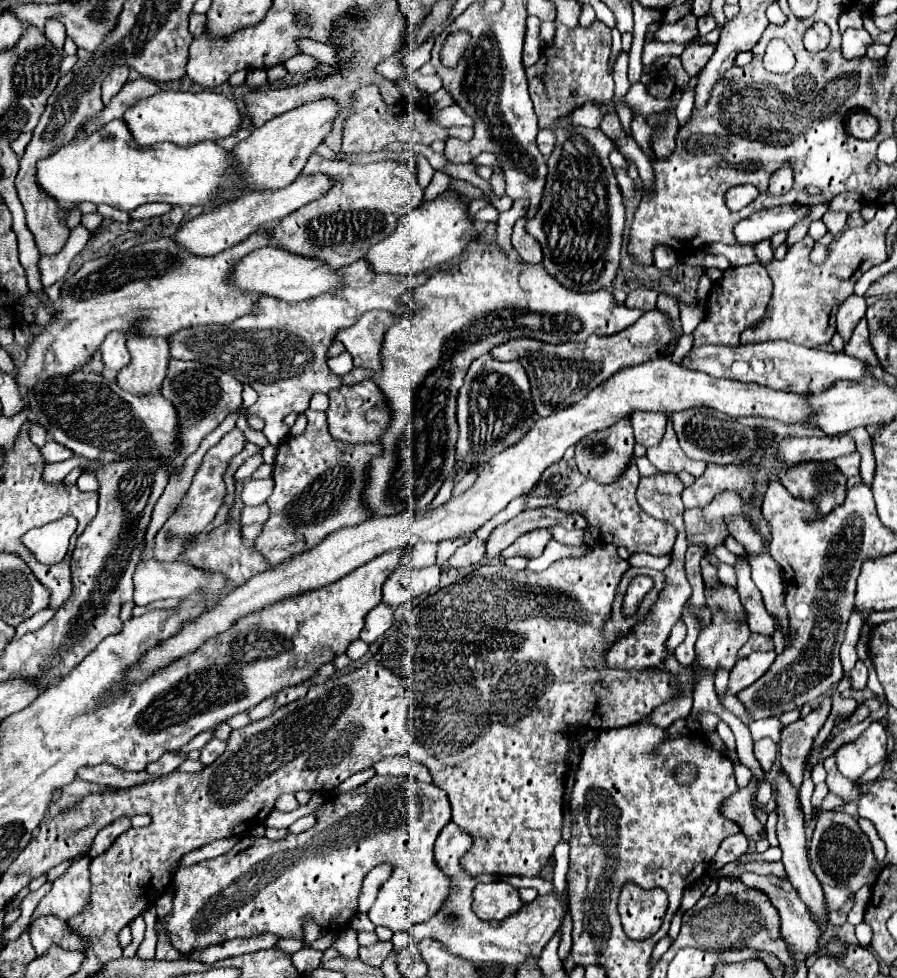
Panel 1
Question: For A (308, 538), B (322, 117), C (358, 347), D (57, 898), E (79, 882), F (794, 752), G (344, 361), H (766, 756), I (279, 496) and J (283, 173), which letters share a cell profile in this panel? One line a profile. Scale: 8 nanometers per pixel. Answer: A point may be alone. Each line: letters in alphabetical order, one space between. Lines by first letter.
A I
B J
C
D E
F
G
H

